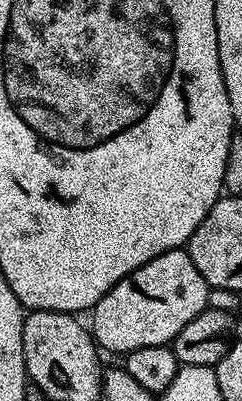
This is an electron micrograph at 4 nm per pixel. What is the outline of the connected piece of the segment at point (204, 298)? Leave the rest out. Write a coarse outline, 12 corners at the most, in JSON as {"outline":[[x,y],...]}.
{"outline":[[191,255],[131,271],[91,310],[124,355],[169,345],[209,303]]}

